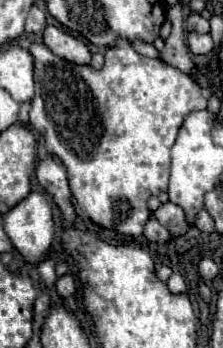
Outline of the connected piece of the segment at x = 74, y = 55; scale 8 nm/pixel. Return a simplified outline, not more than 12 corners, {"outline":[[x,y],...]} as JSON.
{"outline":[[48,25],[44,45],[72,63],[88,65],[90,49],[78,37]]}

